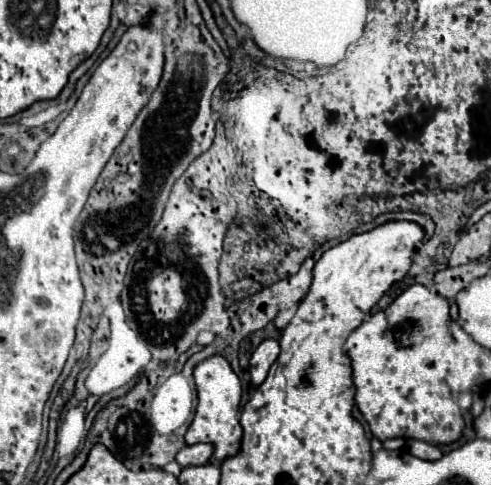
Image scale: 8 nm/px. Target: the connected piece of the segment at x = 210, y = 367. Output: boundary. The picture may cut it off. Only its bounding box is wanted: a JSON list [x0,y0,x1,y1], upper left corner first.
[185,355,243,463]

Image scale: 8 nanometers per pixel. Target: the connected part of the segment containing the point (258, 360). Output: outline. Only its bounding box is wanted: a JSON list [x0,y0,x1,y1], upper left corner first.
[249,339,279,387]

